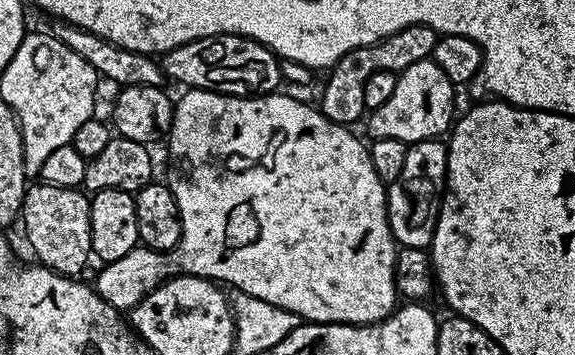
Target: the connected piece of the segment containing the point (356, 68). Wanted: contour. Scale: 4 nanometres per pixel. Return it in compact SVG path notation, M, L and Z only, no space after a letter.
M410 25L393 35L372 45L362 45L340 57L339 61L326 74L327 86L323 89L323 105L321 111L333 123L354 126L354 121L365 113L365 79L373 71L389 71L395 73L418 61L426 61L431 56L433 47L438 43L440 34L428 25Z

